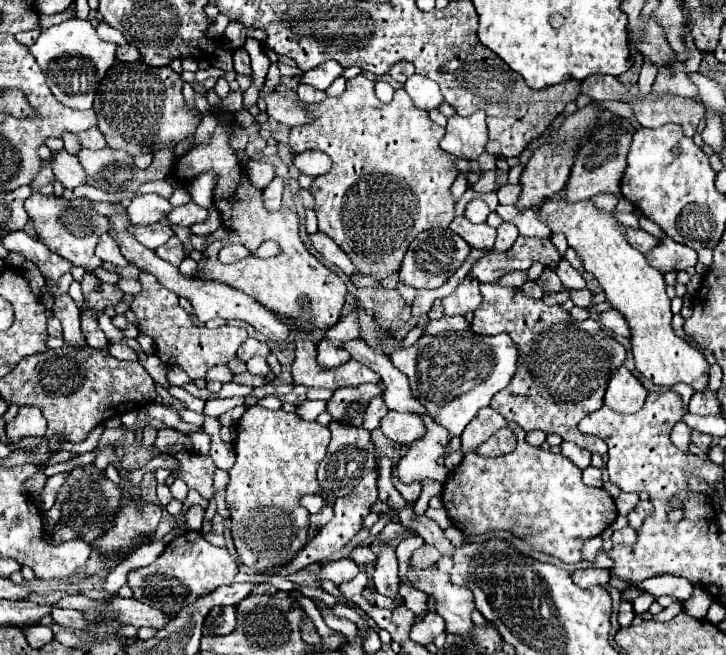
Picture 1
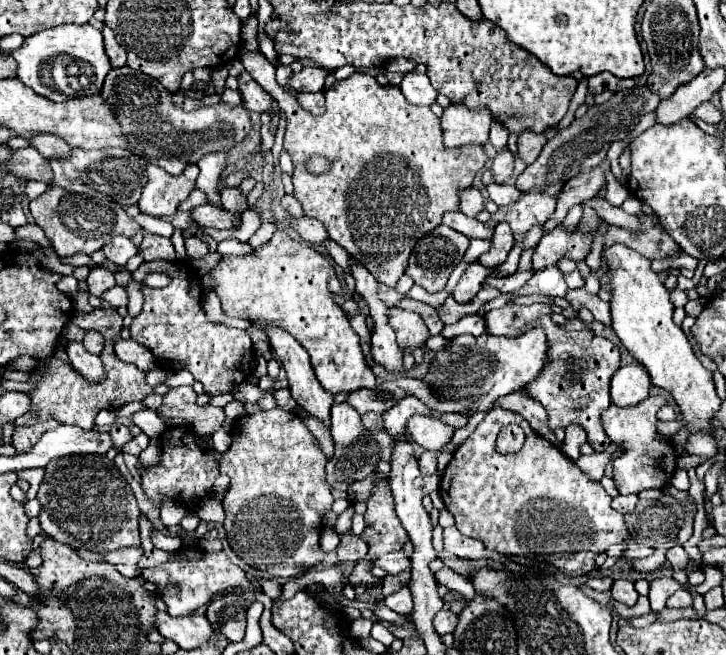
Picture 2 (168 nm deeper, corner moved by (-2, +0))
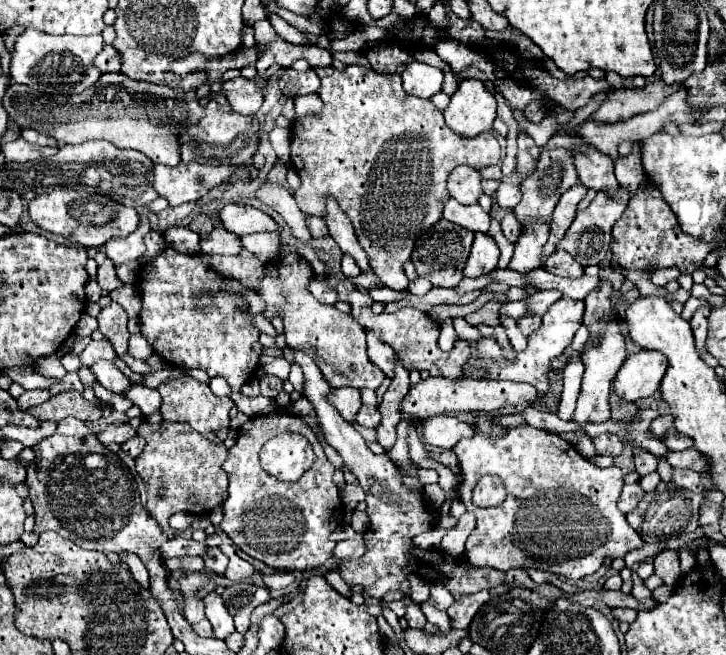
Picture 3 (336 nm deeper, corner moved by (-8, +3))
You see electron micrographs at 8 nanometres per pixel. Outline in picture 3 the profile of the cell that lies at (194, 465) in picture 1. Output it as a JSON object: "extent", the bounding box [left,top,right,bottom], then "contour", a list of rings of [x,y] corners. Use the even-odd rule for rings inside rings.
{"extent":[136,419,228,537],"contour":[[[144,419],[144,423],[138,427],[138,435],[146,439],[146,447],[136,459],[136,471],[146,483],[148,513],[170,537],[174,537],[174,531],[168,525],[170,515],[178,511],[208,515],[214,507],[224,503],[228,497],[228,475],[222,469],[222,463],[226,461],[226,447],[222,443],[210,443],[188,423],[170,421],[162,421],[158,427],[152,427]]]}

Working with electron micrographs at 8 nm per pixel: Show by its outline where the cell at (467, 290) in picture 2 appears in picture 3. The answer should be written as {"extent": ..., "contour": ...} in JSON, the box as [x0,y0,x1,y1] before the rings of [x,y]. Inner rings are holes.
{"extent":[464,233,500,277],"contour":[[[476,233],[474,245],[464,267],[464,277],[480,277],[486,271],[494,271],[500,257],[500,249],[496,241],[488,233]]]}

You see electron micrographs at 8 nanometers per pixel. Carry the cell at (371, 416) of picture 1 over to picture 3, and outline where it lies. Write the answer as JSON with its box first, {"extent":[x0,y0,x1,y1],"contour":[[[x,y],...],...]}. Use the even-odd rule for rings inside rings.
{"extent":[356,405,380,427],"contour":[[[362,405],[362,409],[356,415],[356,423],[364,425],[364,427],[376,427],[380,423],[378,407],[366,407],[366,405]]]}

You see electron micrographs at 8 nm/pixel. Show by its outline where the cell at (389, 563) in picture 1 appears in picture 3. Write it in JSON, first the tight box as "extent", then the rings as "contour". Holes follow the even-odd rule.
{"extent":[404,603,426,629],"contour":[[[412,603],[412,605],[406,607],[406,615],[404,615],[404,619],[406,619],[406,623],[408,623],[410,629],[424,629],[424,625],[426,625],[424,613],[420,611],[420,607],[418,607],[416,603]]]}

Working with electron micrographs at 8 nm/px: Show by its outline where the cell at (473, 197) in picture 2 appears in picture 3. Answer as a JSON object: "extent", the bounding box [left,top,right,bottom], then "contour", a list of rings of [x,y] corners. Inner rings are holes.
{"extent":[448,165,482,205],"contour":[[[468,165],[454,167],[452,173],[448,175],[448,193],[450,197],[454,197],[464,205],[476,203],[478,197],[482,195],[480,173]]]}

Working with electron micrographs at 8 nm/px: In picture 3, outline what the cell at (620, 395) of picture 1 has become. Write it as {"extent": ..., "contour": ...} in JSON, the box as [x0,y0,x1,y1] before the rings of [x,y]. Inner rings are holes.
{"extent":[612,349,668,403],"contour":[[[642,349],[626,357],[626,361],[614,377],[612,389],[622,401],[632,403],[652,397],[660,387],[666,367],[668,359],[660,351]]]}

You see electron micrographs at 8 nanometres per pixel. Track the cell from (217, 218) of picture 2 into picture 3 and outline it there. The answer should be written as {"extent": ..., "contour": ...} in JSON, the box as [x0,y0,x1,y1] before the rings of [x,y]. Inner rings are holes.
{"extent":[220,205,280,235],"contour":[[[226,205],[220,211],[220,219],[224,227],[236,235],[280,231],[280,225],[270,215],[252,205]]]}

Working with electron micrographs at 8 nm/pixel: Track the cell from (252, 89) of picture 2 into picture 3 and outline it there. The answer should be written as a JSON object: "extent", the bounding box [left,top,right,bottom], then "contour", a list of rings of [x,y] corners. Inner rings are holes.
{"extent":[222,77,264,115],"contour":[[[244,77],[224,81],[222,95],[228,99],[232,109],[240,115],[254,115],[264,101],[262,89],[256,87],[254,79],[244,79]]]}

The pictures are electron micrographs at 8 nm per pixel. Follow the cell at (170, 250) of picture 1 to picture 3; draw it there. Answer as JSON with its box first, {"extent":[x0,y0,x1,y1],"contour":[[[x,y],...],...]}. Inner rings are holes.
{"extent":[200,223,242,255],"contour":[[[216,223],[212,233],[200,241],[200,247],[208,255],[238,255],[242,251],[242,241],[224,229],[222,223]]]}

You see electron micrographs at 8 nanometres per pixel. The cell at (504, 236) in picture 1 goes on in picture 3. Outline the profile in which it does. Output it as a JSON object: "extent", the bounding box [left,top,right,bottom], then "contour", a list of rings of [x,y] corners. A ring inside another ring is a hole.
{"extent":[500,213,520,243],"contour":[[[506,213],[506,215],[502,217],[500,225],[502,225],[502,231],[504,231],[506,239],[510,239],[512,243],[516,243],[518,237],[520,237],[520,223],[516,221],[514,213]]]}

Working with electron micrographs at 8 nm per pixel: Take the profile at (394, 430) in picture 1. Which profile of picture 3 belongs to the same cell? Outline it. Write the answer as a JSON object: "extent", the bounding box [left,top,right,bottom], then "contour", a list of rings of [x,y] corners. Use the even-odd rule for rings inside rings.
{"extent":[422,415,474,449],"contour":[[[450,415],[430,417],[428,421],[422,421],[422,427],[424,427],[426,443],[434,447],[442,447],[442,449],[454,449],[462,437],[474,435],[472,425]]]}

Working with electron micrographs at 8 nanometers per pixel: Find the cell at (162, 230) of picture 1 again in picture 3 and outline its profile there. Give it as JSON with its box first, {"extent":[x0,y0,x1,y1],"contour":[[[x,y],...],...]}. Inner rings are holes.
{"extent":[28,189,138,249],"contour":[[[56,189],[52,193],[44,193],[32,199],[28,203],[28,213],[38,227],[54,235],[62,235],[68,241],[78,243],[82,247],[96,247],[96,249],[114,237],[130,235],[138,225],[138,215],[132,207],[120,205],[114,199],[108,199],[106,195],[92,195],[74,189]]]}

